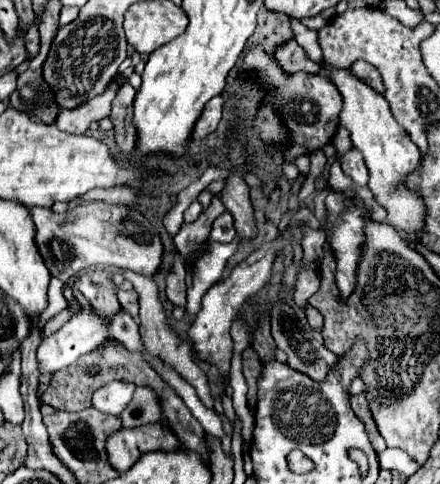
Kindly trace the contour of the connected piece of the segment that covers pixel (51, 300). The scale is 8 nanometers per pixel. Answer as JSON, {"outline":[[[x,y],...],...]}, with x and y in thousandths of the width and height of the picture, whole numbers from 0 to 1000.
{"outline":[[[116,574],[109,595],[109,634],[91,651],[86,678],[93,696],[98,696],[98,678],[102,669],[136,643],[155,634],[155,624],[143,612],[143,583]]]}

